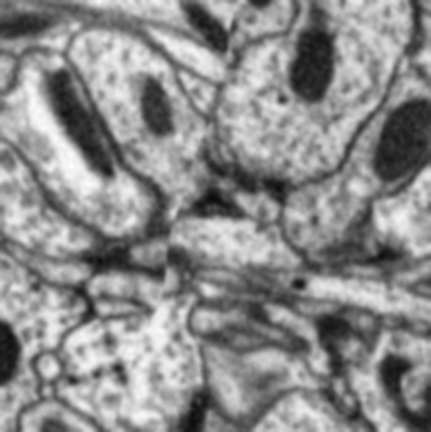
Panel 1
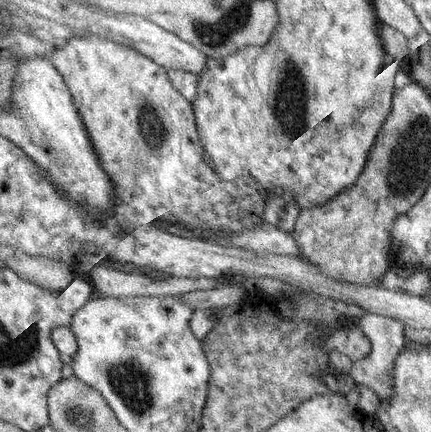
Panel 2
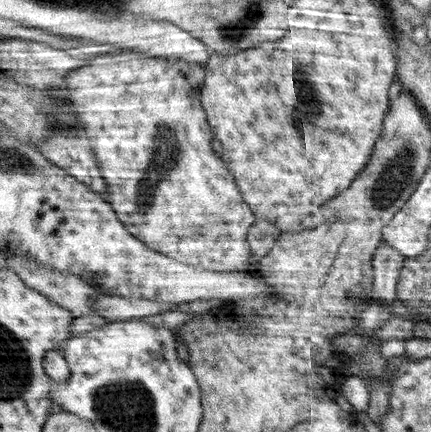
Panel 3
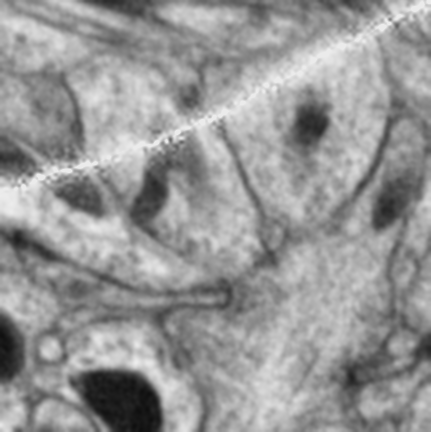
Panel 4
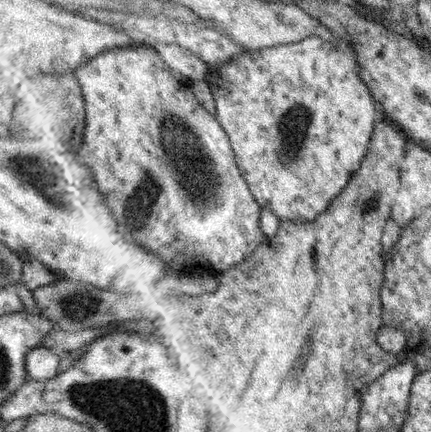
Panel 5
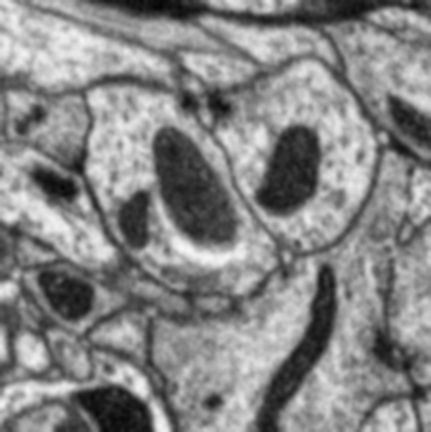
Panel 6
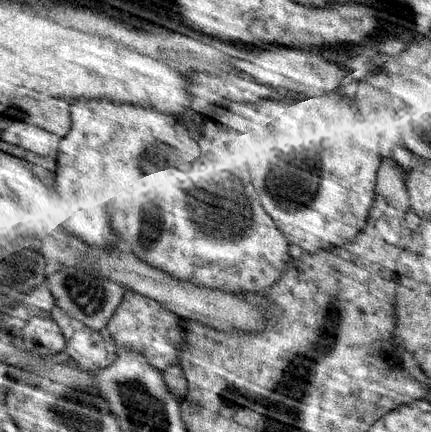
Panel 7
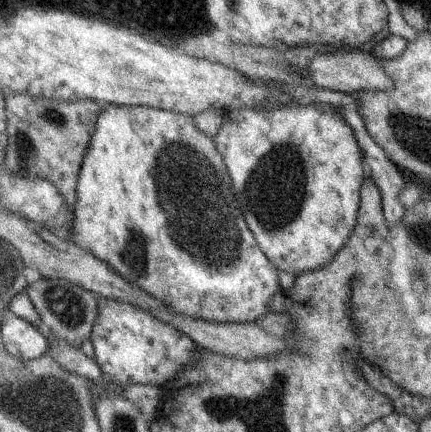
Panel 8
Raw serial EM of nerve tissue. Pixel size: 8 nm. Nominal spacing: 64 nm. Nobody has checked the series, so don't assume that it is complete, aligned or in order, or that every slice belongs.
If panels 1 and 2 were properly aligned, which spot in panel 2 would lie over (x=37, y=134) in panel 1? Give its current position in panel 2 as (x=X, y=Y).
(x=27, y=129)

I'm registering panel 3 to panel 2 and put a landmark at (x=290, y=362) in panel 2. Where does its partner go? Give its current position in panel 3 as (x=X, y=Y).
(x=279, y=377)

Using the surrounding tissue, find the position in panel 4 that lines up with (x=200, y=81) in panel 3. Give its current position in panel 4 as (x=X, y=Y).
(x=194, y=79)

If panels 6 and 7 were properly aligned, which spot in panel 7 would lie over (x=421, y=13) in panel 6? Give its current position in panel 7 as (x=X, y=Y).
(x=423, y=29)

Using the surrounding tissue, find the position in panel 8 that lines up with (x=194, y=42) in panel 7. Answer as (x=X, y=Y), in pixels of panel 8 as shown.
(x=217, y=32)

